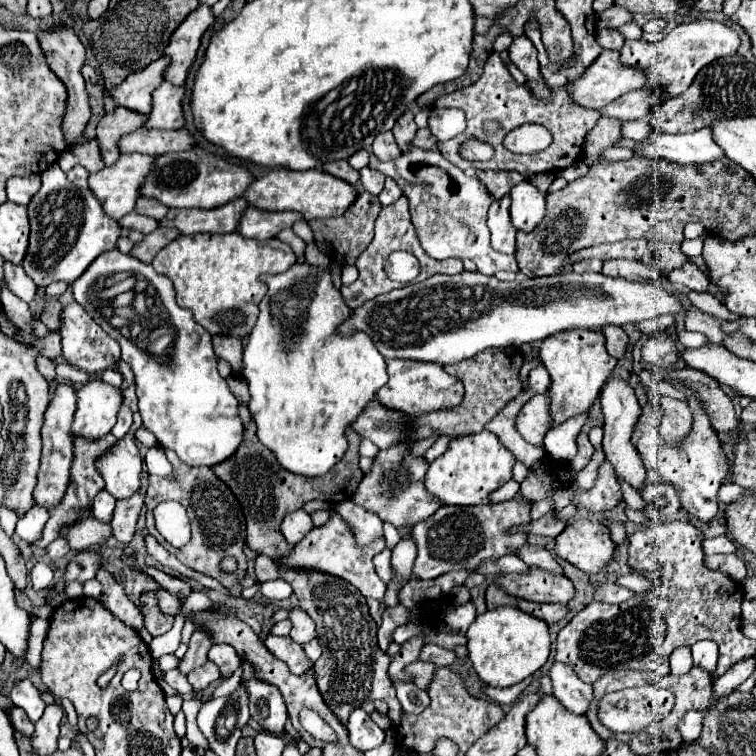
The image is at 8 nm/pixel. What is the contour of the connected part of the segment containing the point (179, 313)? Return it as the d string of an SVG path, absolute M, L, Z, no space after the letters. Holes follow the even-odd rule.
M118 249L98 255L94 263L90 263L88 271L84 271L74 283L74 299L88 311L88 315L110 335L114 337L122 347L122 361L126 361L132 367L134 379L136 379L136 395L138 395L138 411L142 417L142 423L148 431L152 431L158 439L158 443L166 449L176 451L176 455L190 467L214 467L226 459L230 459L244 435L242 421L238 417L238 399L228 389L226 381L216 371L216 355L212 351L210 333L194 321L194 315L190 309L178 307L174 299L174 287L170 285L170 279L158 275L152 265L142 263L130 255L120 253ZM116 273L136 273L138 277L146 277L146 281L156 289L160 301L164 301L164 307L170 315L170 321L176 327L176 339L162 355L148 355L144 349L136 347L130 339L122 337L104 317L102 313L92 307L88 295L92 285L100 279L108 279Z

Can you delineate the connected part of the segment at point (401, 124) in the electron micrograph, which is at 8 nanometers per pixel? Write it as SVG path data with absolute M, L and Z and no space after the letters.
M408 111L406 115L402 115L402 119L398 119L398 123L392 127L392 133L396 137L396 143L400 147L402 153L408 153L412 149L412 141L416 137L416 123L414 123L414 115Z

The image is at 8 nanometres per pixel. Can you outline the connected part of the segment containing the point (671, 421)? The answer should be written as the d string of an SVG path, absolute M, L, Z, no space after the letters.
M660 395L658 405L660 405L660 437L670 443L676 443L686 435L686 431L690 431L688 403L668 395Z

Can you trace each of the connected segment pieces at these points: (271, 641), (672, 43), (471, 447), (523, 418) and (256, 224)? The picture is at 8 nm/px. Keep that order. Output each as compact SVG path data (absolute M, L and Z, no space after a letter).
M268 635L264 645L276 659L284 661L294 675L304 675L312 669L312 661L306 657L304 649L298 643L294 643L290 637Z
M694 19L688 23L676 25L670 31L670 35L666 35L658 43L648 43L644 39L626 41L622 51L620 51L620 59L622 59L622 63L626 63L630 67L638 67L638 69L646 71L650 77L648 79L650 87L664 85L666 95L674 97L674 95L680 95L682 91L686 91L690 87L696 73L704 65L712 63L714 59L726 57L726 55L736 55L738 47L740 47L740 37L726 23L720 23L714 19Z
M482 429L478 435L466 435L450 441L444 455L430 463L426 473L426 489L446 505L484 505L488 495L512 479L516 457L500 443L492 431Z
M534 395L520 411L516 419L516 429L518 433L534 445L542 445L544 433L552 427L552 415L548 413L550 409L550 399L548 395Z
M246 209L238 233L264 241L276 237L280 229L292 227L296 221L304 221L304 215L298 211L262 211L262 209Z

